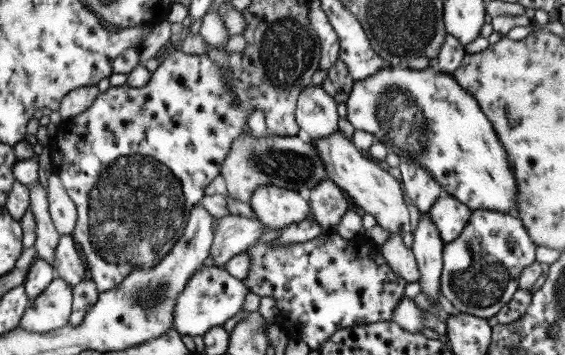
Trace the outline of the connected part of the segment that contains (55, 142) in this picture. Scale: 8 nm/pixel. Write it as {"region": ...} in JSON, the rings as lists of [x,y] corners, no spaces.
{"region":[[[181,51],[169,52],[167,57],[161,57],[161,63],[149,76],[147,84],[140,88],[130,88],[127,84],[105,89],[104,93],[97,93],[93,103],[83,113],[61,122],[54,128],[54,134],[47,145],[49,149],[51,173],[60,179],[60,185],[66,194],[72,199],[76,209],[76,222],[70,236],[78,246],[81,256],[86,263],[87,278],[97,289],[103,293],[113,289],[123,278],[134,269],[151,269],[158,261],[169,253],[171,246],[182,236],[187,216],[191,208],[200,202],[204,196],[205,185],[220,173],[220,167],[224,157],[229,151],[232,141],[245,130],[245,123],[249,115],[249,108],[241,104],[238,99],[233,100],[233,94],[229,94],[228,81],[224,77],[224,69],[216,65],[205,55],[191,55]]]}

